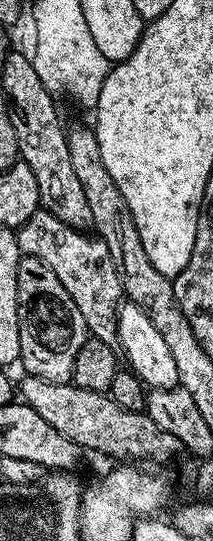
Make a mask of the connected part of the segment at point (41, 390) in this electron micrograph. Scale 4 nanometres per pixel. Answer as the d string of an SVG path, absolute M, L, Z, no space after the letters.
M27 376L24 379L17 386L22 401L31 406L37 416L53 424L61 436L73 440L73 444L84 451L96 450L99 454L108 454L127 464L151 464L147 462L167 462L175 453L184 449L177 436L165 432L165 428L156 424L146 412L126 411L107 392L98 394L74 384L46 382L43 378Z

